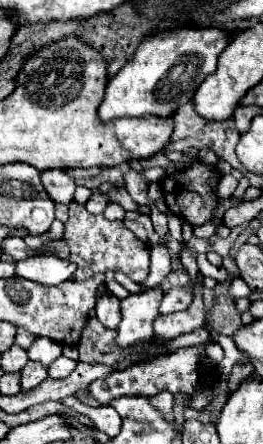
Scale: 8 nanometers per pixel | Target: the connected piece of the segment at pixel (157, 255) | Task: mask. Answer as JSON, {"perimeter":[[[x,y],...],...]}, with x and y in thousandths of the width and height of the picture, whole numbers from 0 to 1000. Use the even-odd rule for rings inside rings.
{"perimeter":[[[582,552],[570,556],[570,595],[574,615],[567,624],[551,628],[551,637],[536,637],[544,651],[574,651],[574,646],[597,646],[620,624],[650,610],[650,588],[643,588],[643,570],[627,556],[612,552]]]}

